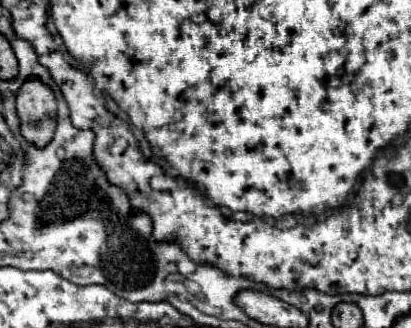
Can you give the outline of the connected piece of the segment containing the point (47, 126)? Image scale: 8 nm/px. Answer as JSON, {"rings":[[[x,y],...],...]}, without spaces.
{"rings":[[[30,77],[18,91],[16,111],[22,137],[38,149],[44,149],[44,145],[52,141],[56,129],[54,93],[44,83]]]}

